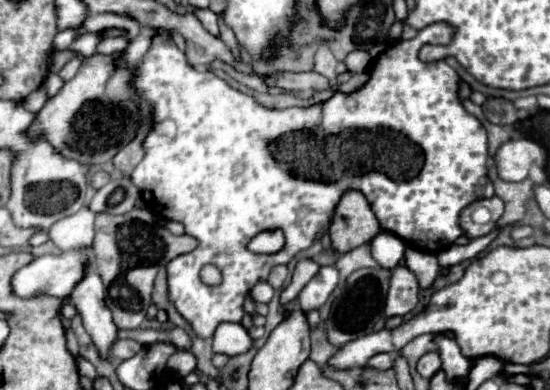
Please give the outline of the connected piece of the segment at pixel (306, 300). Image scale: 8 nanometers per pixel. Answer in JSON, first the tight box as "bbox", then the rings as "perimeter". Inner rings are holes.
{"bbox":[298,266,338,312],"perimeter":[[[324,266],[320,268],[320,272],[302,288],[300,296],[298,296],[298,302],[300,302],[300,308],[304,312],[310,312],[310,310],[320,310],[326,302],[326,298],[330,296],[330,292],[336,288],[338,284],[338,272],[334,266]]]}

